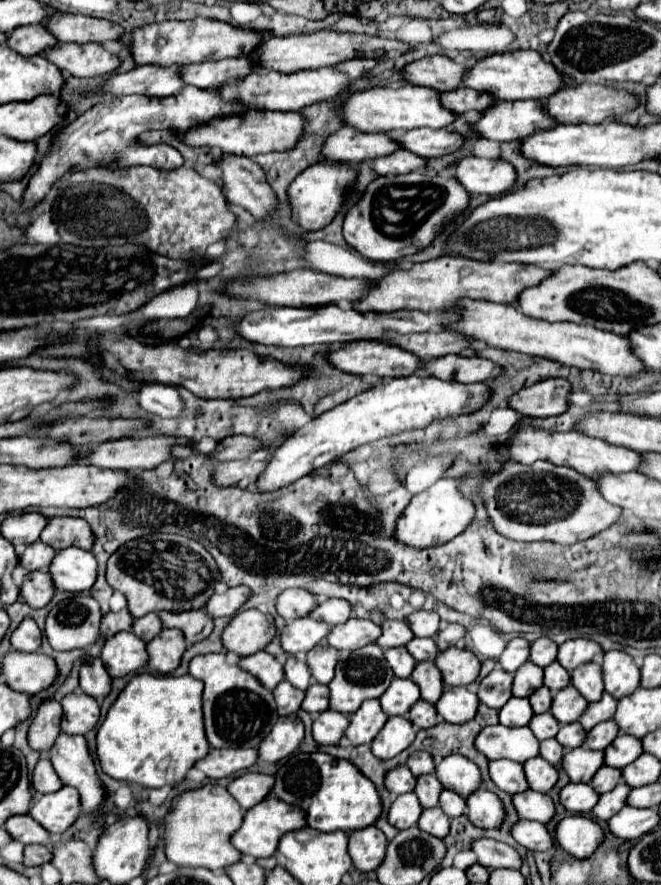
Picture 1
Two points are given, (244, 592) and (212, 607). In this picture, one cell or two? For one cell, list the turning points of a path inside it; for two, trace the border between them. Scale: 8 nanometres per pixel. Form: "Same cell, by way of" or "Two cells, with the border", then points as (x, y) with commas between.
Same cell, by way of (231, 606)

